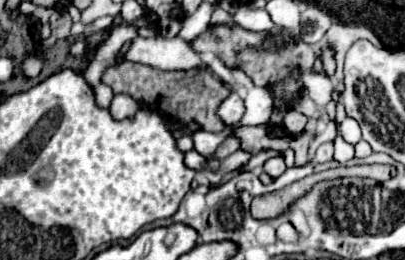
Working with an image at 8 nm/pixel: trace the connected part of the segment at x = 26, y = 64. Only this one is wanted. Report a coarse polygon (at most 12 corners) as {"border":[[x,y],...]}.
{"border":[[41,57],[21,59],[19,73],[27,79],[37,77],[43,69]]}

